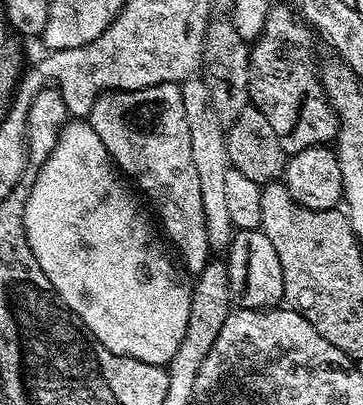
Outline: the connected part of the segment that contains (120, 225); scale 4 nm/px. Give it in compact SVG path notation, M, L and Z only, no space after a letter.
M73 118L62 124L55 148L45 159L45 165L36 169L35 175L25 207L25 233L35 262L43 266L43 274L47 274L57 297L107 350L139 362L168 365L187 330L191 288L188 283L181 284L182 273L162 233L152 219L149 221L141 213L138 197L115 167L113 157L88 119Z

